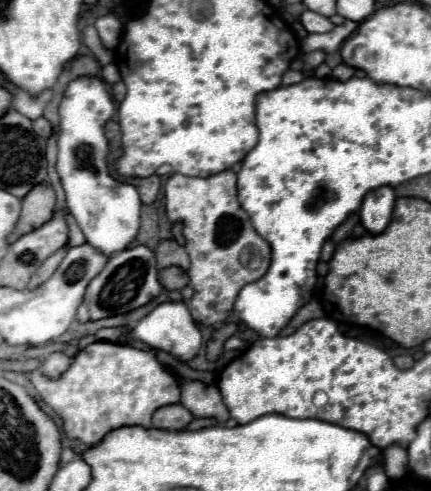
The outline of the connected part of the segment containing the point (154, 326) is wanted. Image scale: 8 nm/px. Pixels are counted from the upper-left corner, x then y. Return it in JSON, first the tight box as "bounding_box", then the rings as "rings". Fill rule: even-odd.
{"bounding_box":[128,302,202,360],"rings":[[[164,302],[160,306],[156,306],[150,314],[146,314],[136,326],[130,328],[128,334],[130,340],[138,340],[144,342],[156,350],[164,350],[168,354],[172,354],[178,360],[190,360],[198,354],[200,344],[202,344],[202,334],[198,330],[198,326],[194,324],[188,308],[184,302]]]}

